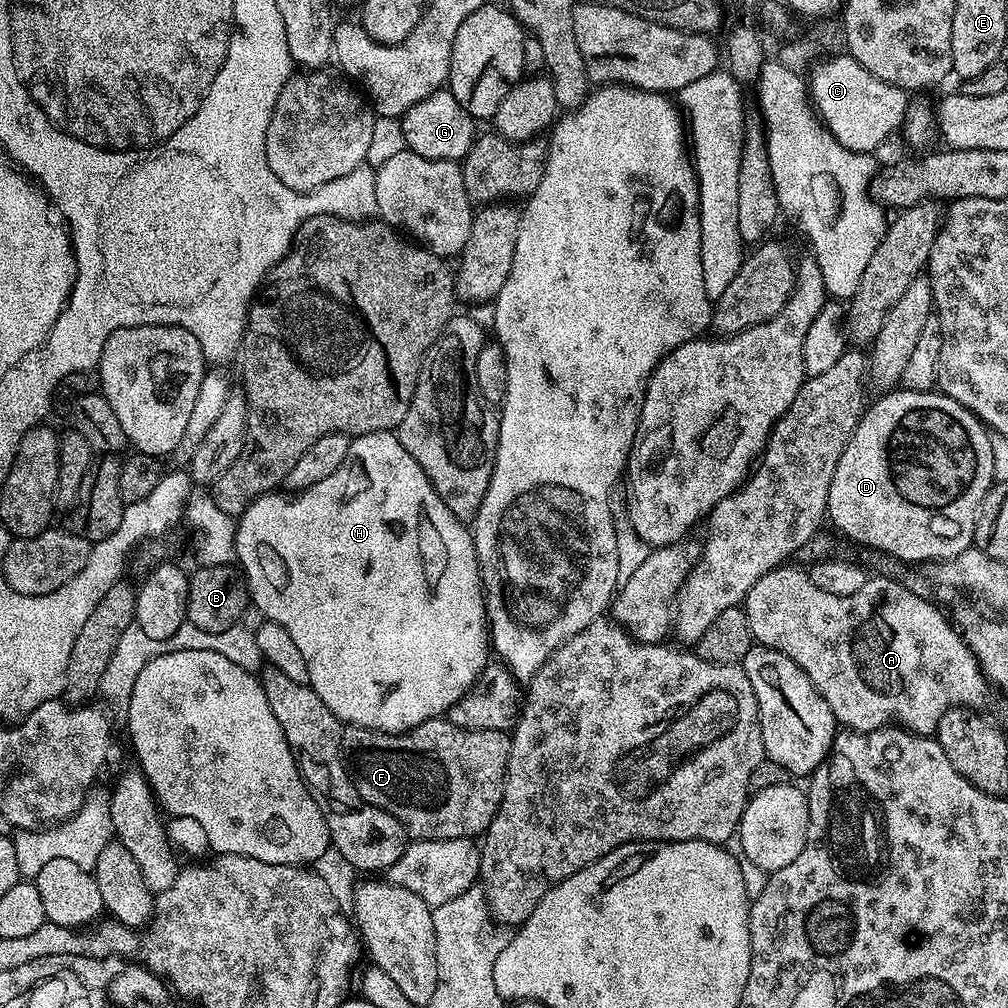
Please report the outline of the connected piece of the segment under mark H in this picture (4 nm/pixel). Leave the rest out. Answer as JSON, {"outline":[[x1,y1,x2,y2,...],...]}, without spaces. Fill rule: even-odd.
{"outline":[[395,431,371,432,365,436,355,437,352,440,350,450,346,454,346,459,343,460,342,466,338,466,338,470,334,470,334,474,326,474,326,478,322,478,322,482,318,482,309,488,299,489,293,495,296,496,293,500,283,500,280,495,279,491,274,491,268,492,265,496,260,496,236,520,236,560,238,561,239,571,242,573,243,582,246,585,247,595,250,597,251,607,254,606,258,611,264,612,262,614,264,620,278,622,280,626,289,631,290,638,294,638,294,642,298,642,298,651,301,652,302,658,308,667,308,683,312,685,312,689,318,694,318,698,322,698,322,702,326,702,326,706,330,706,330,710,345,725,357,728,373,728,375,732,408,732,411,728,418,726,422,722,443,717,447,713,448,708,458,698,462,698,462,694,466,694,472,689,472,683,477,680,480,676,480,671,490,662,488,616,484,613,484,588,480,585,480,567,476,561,471,527,465,521,459,520,450,510,450,506,446,506,446,502,442,502,442,498,436,493,434,486,426,478,422,466,418,466,418,462,414,462,414,458,410,458,409,452,406,451,406,446,402,446,400,437]]}

